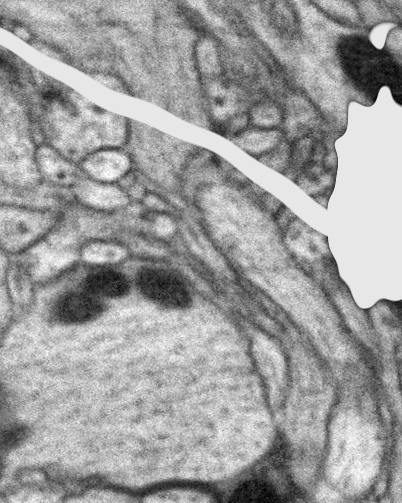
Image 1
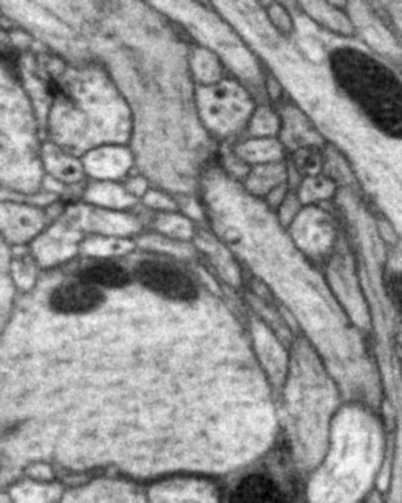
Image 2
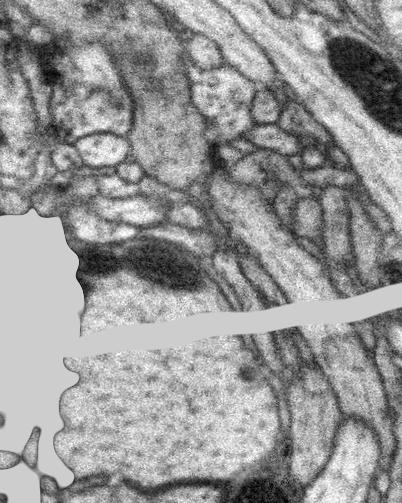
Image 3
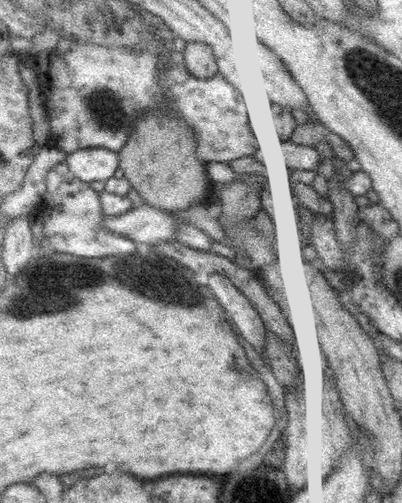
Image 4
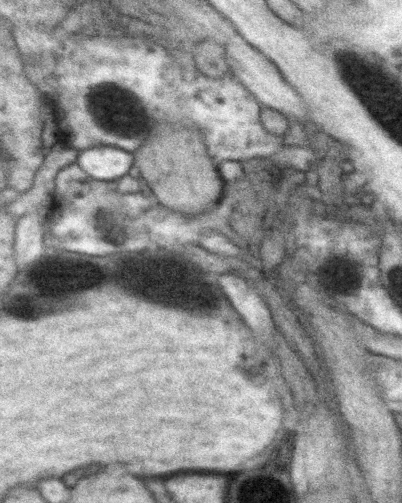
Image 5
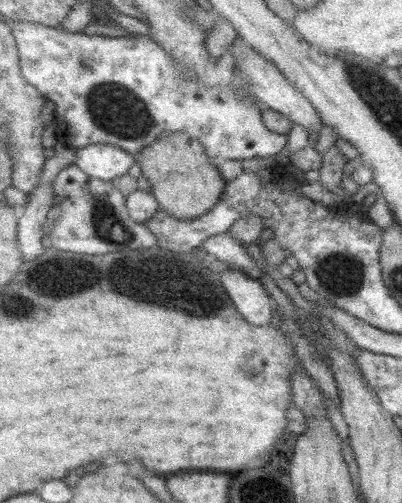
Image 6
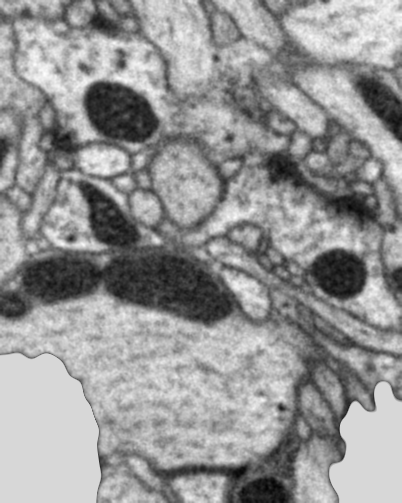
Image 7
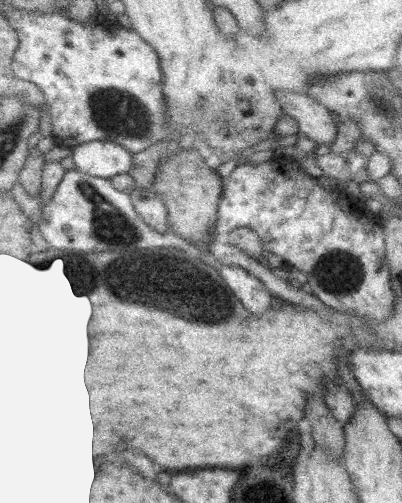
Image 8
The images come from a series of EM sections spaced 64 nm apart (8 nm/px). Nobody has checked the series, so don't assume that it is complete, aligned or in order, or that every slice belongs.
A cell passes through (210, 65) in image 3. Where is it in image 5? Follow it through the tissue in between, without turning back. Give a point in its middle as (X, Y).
(213, 58)

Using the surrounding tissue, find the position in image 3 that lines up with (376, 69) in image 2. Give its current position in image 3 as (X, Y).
(374, 59)

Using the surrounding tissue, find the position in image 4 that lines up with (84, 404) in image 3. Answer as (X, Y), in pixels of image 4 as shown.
(80, 396)

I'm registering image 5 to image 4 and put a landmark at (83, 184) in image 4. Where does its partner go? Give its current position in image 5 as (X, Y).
(95, 183)

